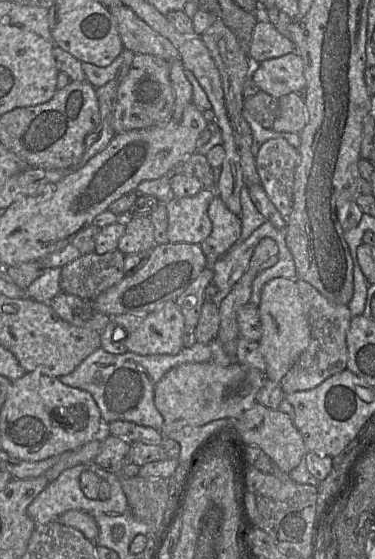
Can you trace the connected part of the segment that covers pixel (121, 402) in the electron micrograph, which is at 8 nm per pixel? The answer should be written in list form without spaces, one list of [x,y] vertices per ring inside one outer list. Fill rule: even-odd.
[[[217,337],[208,343],[196,342],[189,348],[182,348],[182,350],[176,355],[164,354],[141,356],[128,351],[124,354],[111,354],[100,347],[82,361],[73,372],[59,377],[59,380],[67,386],[89,392],[100,409],[103,424],[122,420],[161,430],[164,420],[154,404],[155,385],[169,370],[186,363],[212,363],[224,367],[230,365],[232,362],[230,357],[225,353],[222,344]]]

